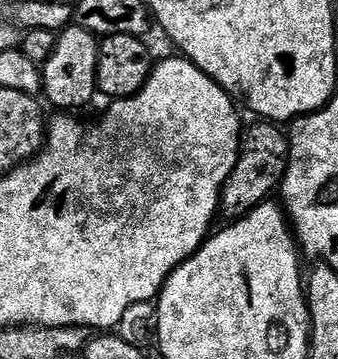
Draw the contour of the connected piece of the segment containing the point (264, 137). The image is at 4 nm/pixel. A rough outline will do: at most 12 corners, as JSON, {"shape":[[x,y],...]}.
{"shape":[[278,125],[242,131],[219,193],[222,217],[243,217],[283,185],[292,147]]}

